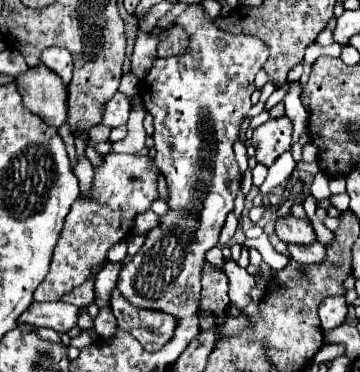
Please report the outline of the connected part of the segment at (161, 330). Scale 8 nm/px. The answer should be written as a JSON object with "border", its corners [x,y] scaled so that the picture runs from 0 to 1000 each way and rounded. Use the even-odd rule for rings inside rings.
{"border":[[[328,780],[311,785],[306,828],[328,860],[328,876],[361,892],[406,946],[439,946],[472,909],[489,882],[489,855],[433,839],[433,833],[394,833],[356,817]]]}

